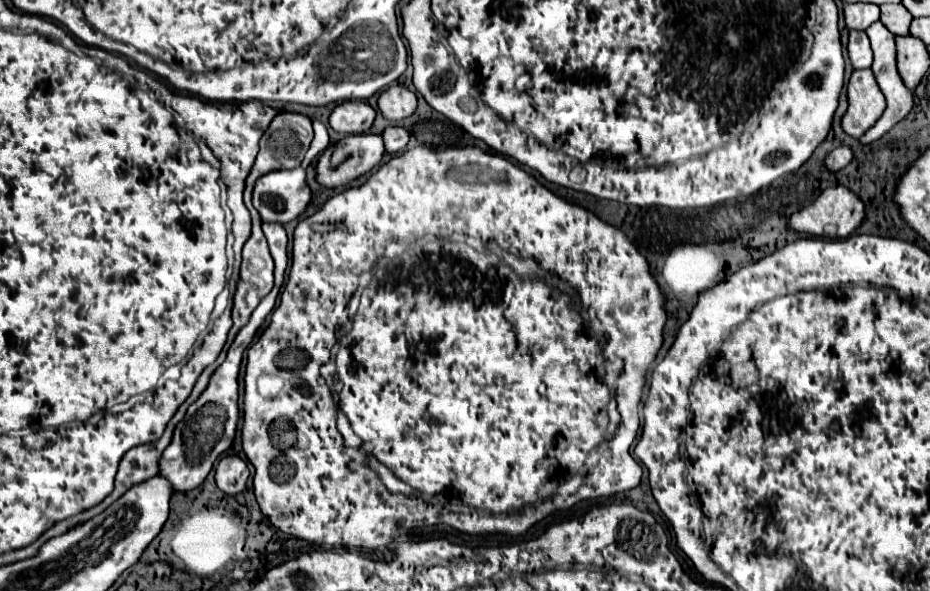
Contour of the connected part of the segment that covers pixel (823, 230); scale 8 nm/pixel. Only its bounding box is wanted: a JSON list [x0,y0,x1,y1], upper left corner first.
[788,187,864,239]

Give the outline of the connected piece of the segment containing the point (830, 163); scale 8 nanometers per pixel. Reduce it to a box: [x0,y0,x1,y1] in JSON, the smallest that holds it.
[824,147,852,173]

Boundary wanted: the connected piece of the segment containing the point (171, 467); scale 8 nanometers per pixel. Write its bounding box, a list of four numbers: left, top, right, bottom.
[158,223,288,493]

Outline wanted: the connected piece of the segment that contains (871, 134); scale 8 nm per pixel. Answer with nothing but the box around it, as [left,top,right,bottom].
[860,21,912,143]

